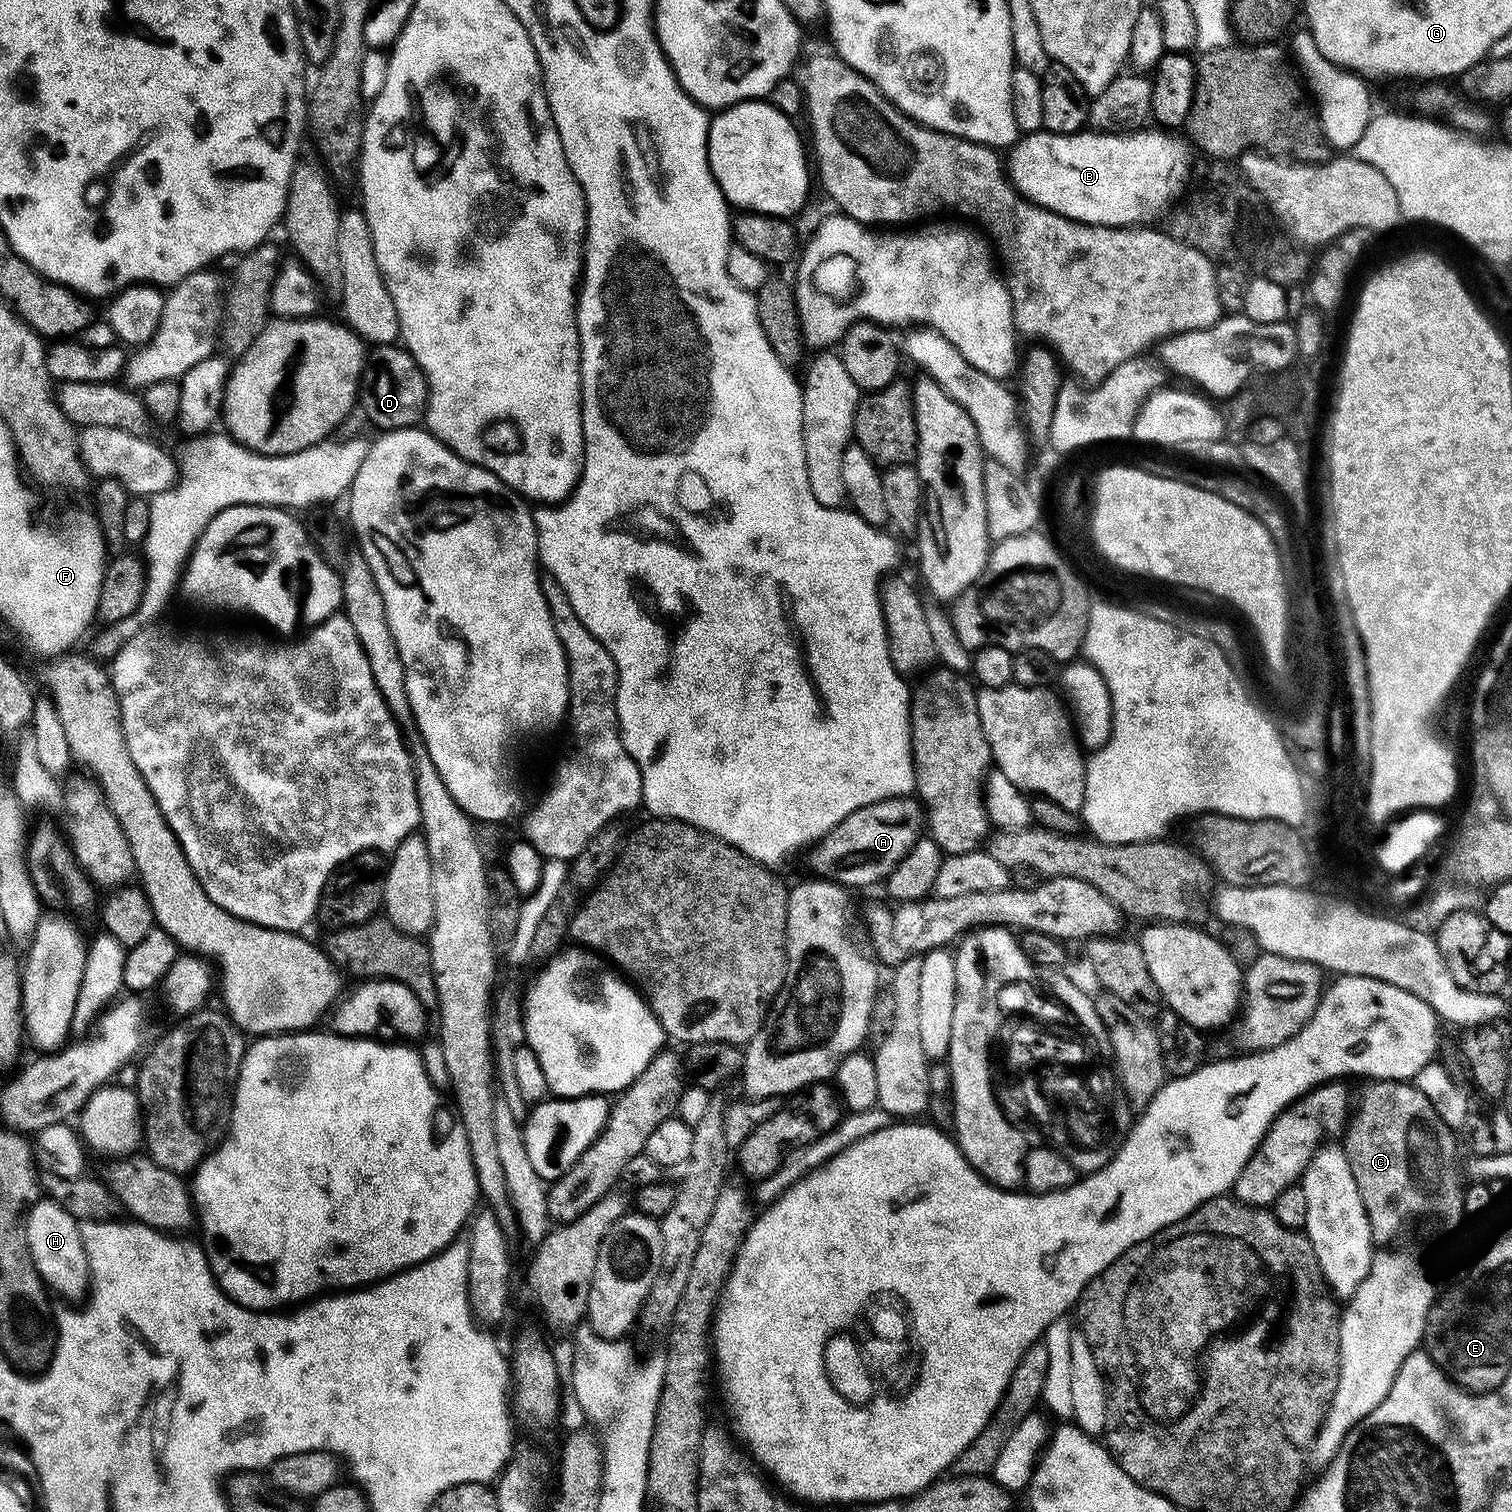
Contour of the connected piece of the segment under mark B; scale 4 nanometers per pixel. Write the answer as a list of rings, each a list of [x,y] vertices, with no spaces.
[[[1041,130],[1038,132],[1030,132],[1021,135],[1016,143],[1006,152],[1006,171],[1008,179],[1017,192],[1026,199],[1037,204],[1040,208],[1050,210],[1059,216],[1065,216],[1067,220],[1076,220],[1080,224],[1091,224],[1092,226],[1106,226],[1107,228],[1130,228],[1133,226],[1144,226],[1163,210],[1167,204],[1172,204],[1184,192],[1184,187],[1188,184],[1188,175],[1192,172],[1192,152],[1194,148],[1187,139],[1181,138],[1179,135],[1173,134],[1168,130],[1155,130],[1156,132],[1144,132],[1145,130],[1133,130],[1131,132],[1098,132],[1095,130],[1087,130],[1088,132],[1072,132],[1076,130],[1064,130],[1068,132],[1048,132],[1049,130]]]

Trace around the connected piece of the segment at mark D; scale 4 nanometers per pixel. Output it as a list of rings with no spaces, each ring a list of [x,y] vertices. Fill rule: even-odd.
[[[390,343],[371,349],[370,355],[367,357],[364,365],[364,373],[360,375],[358,408],[359,411],[364,411],[365,418],[380,432],[393,432],[394,430],[402,430],[403,428],[414,428],[427,417],[428,380],[418,366],[418,362],[407,348]]]

